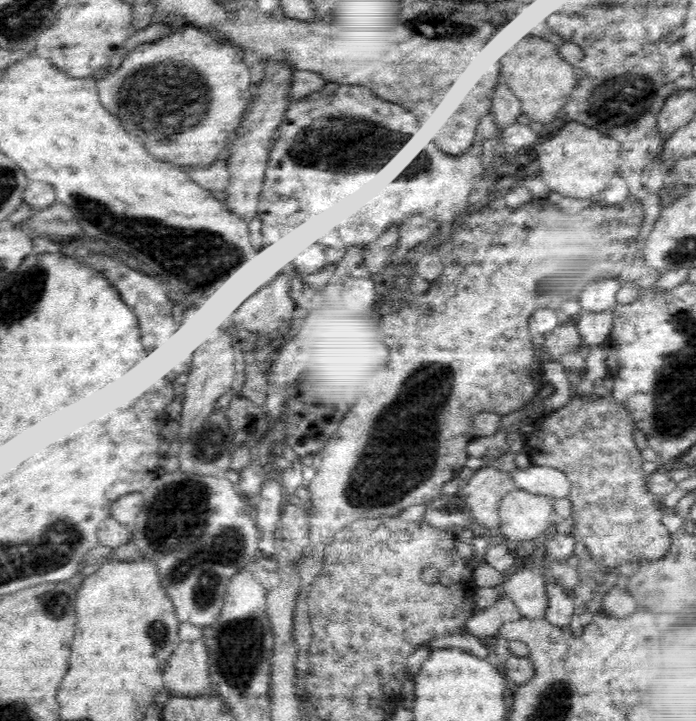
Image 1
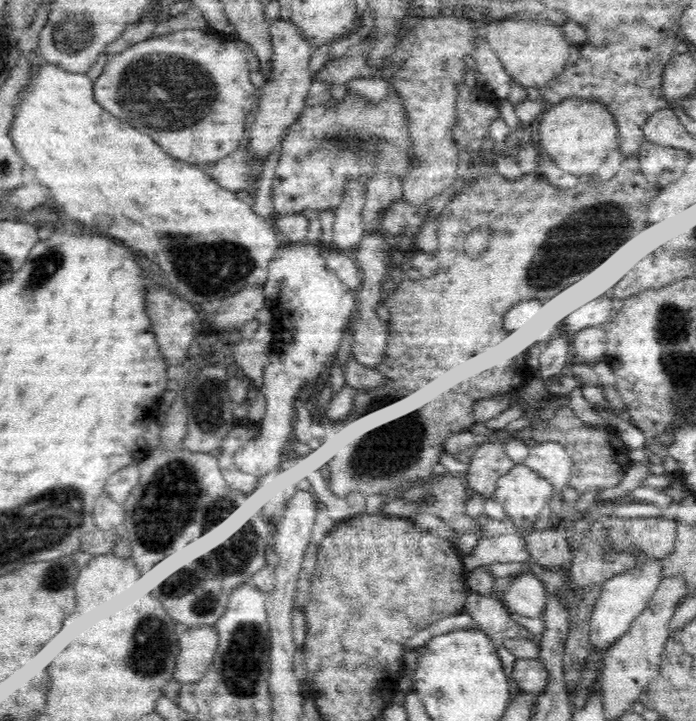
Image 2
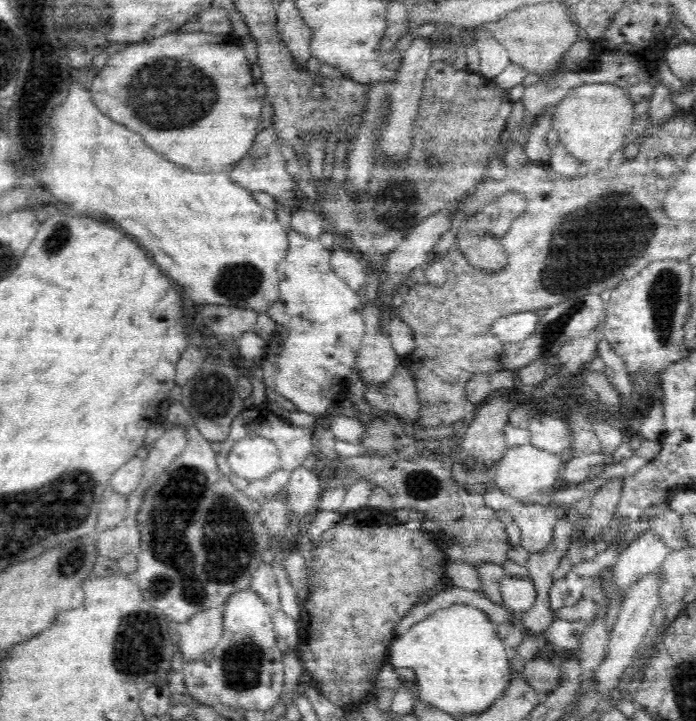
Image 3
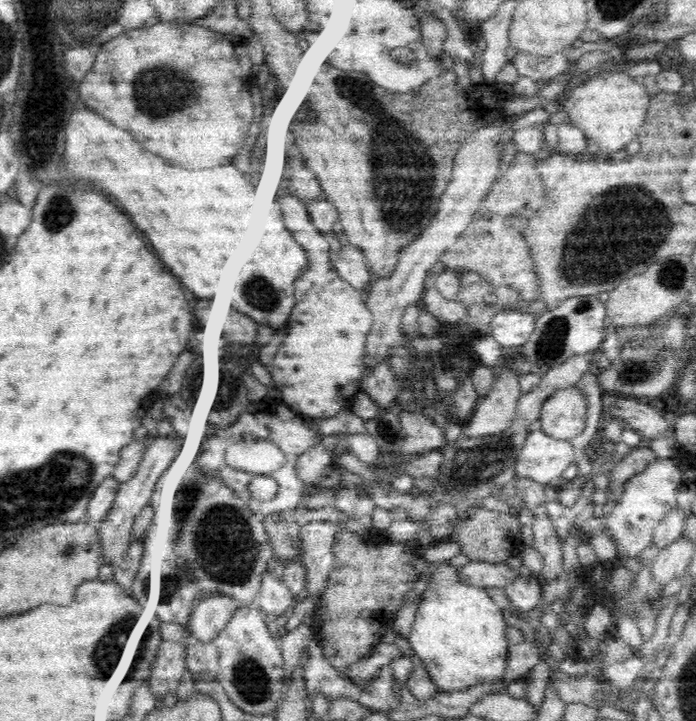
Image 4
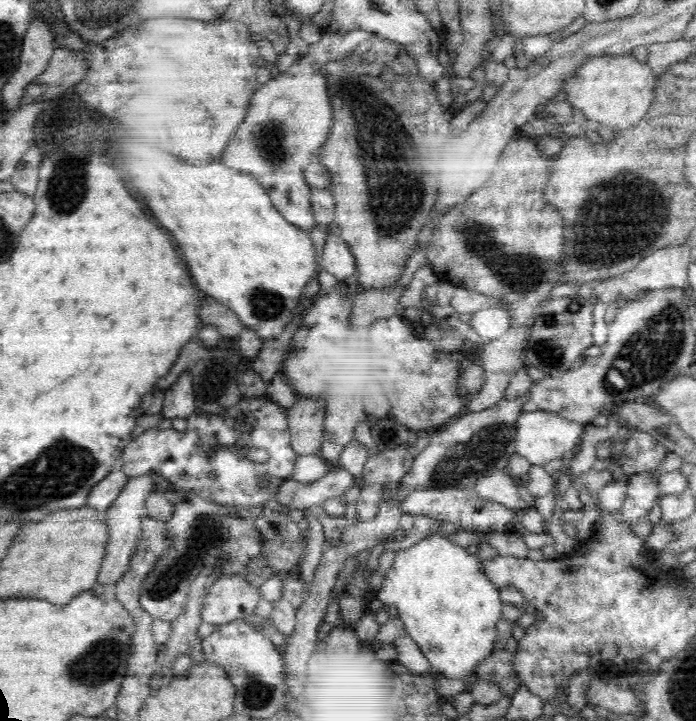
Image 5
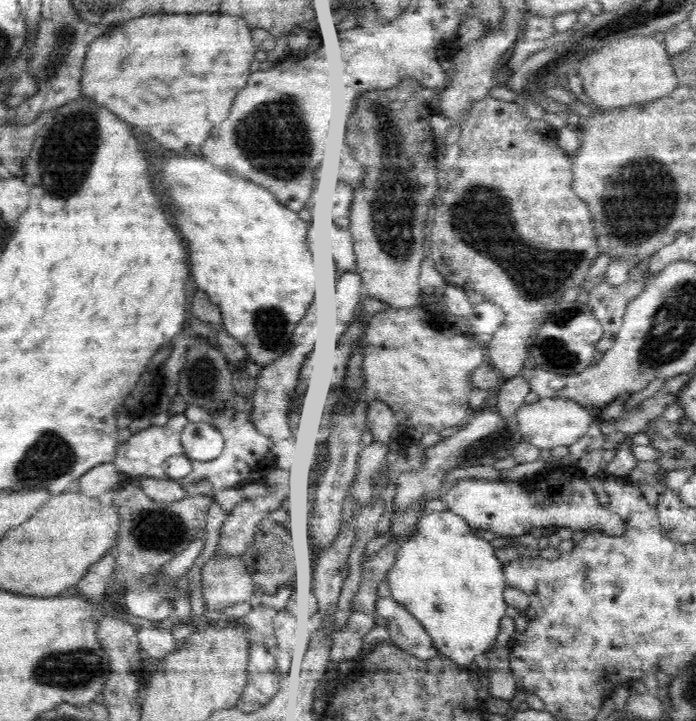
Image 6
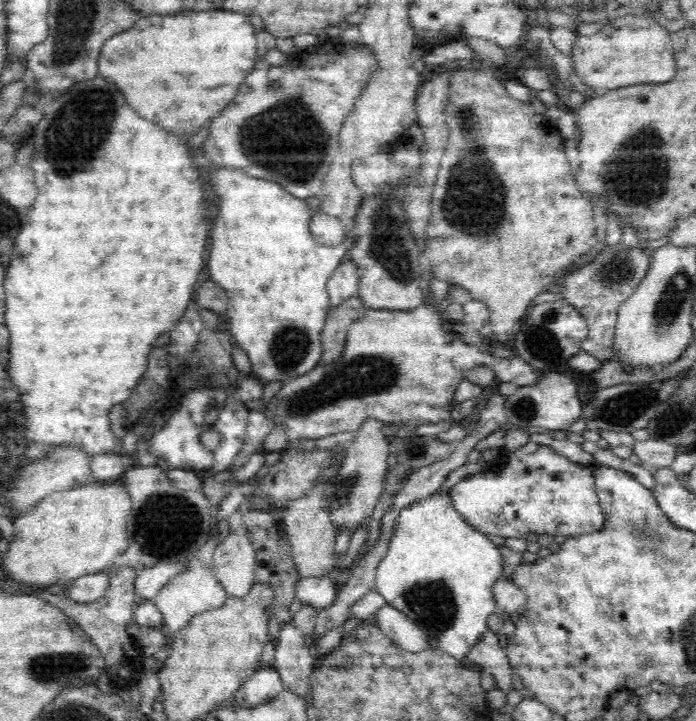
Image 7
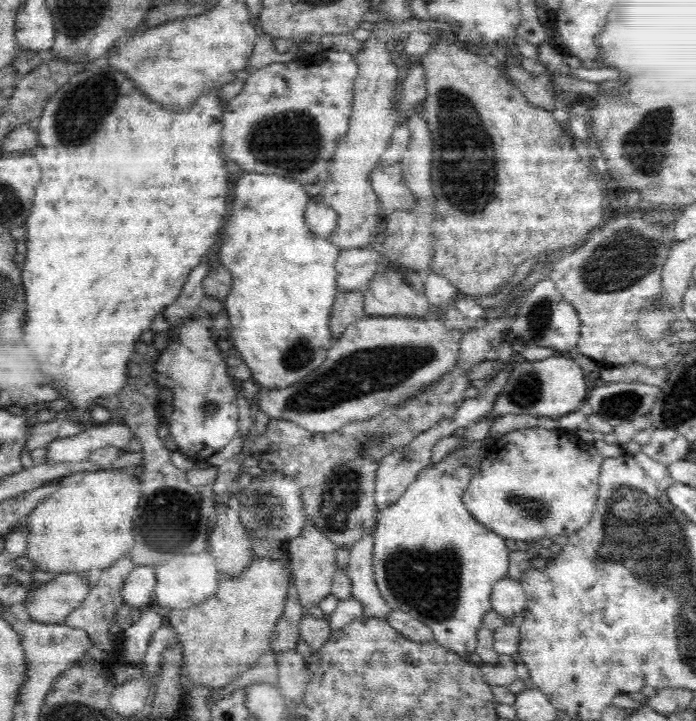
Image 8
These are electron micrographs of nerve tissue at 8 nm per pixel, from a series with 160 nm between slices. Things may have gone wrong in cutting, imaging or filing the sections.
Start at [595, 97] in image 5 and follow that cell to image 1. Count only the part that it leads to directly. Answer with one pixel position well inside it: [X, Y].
[576, 161]

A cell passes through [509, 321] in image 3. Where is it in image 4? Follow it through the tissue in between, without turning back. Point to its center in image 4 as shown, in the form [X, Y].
[513, 329]

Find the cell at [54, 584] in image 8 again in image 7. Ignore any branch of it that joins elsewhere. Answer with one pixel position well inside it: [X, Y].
[89, 588]

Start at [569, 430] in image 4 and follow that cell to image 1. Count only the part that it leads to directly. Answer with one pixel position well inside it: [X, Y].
[548, 483]

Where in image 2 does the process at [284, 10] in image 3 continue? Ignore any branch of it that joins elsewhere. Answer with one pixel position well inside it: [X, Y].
[284, 94]

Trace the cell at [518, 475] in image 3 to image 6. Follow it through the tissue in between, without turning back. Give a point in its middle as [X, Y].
[550, 423]

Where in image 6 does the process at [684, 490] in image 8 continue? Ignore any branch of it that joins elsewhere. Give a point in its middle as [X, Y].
[683, 525]

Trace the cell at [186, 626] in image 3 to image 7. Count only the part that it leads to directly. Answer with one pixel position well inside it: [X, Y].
[234, 562]

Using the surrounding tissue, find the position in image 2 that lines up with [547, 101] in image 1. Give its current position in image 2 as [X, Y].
[539, 91]

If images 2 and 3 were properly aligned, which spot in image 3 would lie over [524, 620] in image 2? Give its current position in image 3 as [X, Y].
[519, 613]

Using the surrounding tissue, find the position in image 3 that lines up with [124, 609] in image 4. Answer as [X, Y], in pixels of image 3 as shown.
[128, 611]

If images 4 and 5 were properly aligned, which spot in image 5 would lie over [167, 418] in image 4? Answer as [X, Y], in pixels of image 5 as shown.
[173, 420]

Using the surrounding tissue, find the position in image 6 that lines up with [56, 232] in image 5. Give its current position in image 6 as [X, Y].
[50, 232]

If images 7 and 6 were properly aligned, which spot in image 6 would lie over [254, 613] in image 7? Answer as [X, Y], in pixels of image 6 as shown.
[251, 613]

